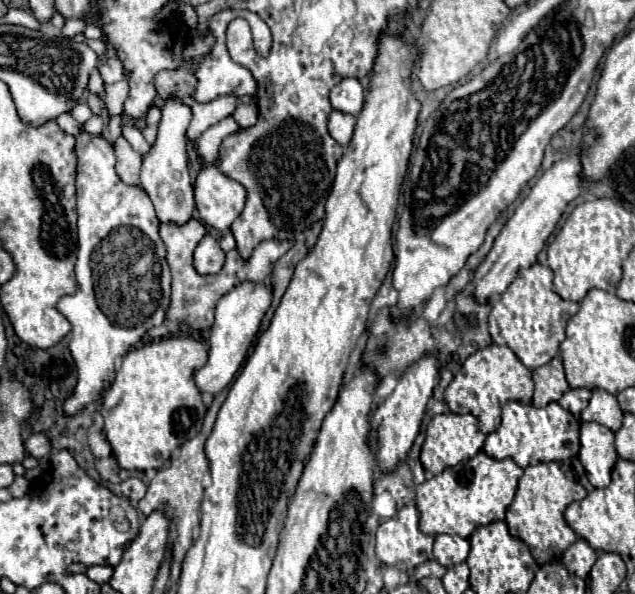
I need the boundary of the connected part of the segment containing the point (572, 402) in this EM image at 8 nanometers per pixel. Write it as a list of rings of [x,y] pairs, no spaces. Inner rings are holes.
[[[580,387],[580,389],[570,389],[562,395],[562,399],[558,401],[564,409],[568,409],[570,413],[574,413],[576,417],[580,415],[580,411],[588,405],[588,399],[590,399],[590,391]]]

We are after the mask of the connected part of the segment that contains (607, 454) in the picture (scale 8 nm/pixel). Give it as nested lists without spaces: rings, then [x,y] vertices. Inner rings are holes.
[[[582,423],[580,429],[580,463],[594,487],[608,487],[610,473],[618,459],[614,447],[614,433],[598,423]]]

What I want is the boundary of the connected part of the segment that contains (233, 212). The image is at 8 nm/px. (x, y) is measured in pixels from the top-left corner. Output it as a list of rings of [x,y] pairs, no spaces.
[[[214,165],[200,171],[194,195],[200,219],[218,231],[230,229],[246,205],[246,187],[220,173]]]

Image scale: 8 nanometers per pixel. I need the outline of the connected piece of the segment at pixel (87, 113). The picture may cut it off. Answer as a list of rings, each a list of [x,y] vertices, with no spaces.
[[[78,101],[78,105],[74,105],[74,109],[72,109],[72,115],[74,115],[74,119],[78,123],[84,125],[92,117],[92,111],[90,111],[90,107],[84,101]]]

